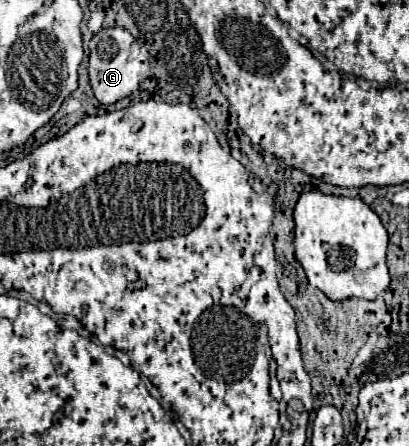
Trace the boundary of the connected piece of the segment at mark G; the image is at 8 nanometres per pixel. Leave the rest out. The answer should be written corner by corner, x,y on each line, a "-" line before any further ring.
103,28
89,42
89,80
95,98
101,104
115,104
133,94
139,84
149,78
149,52
137,46
135,38
125,28

